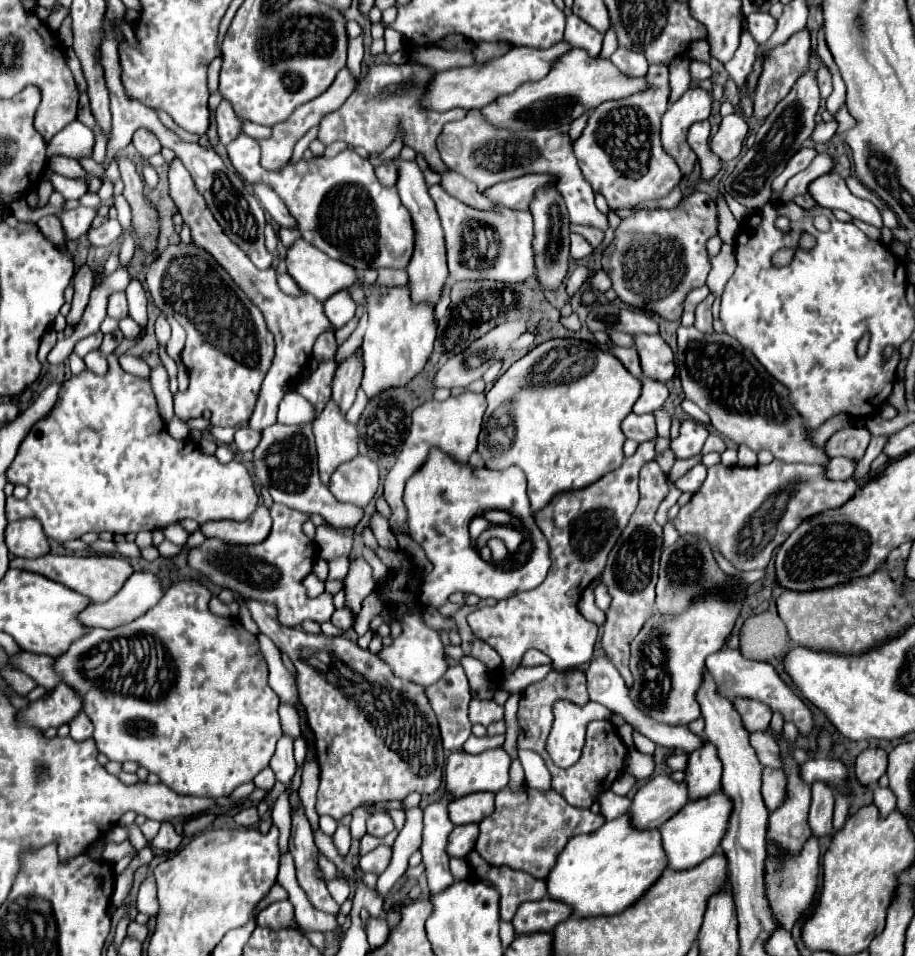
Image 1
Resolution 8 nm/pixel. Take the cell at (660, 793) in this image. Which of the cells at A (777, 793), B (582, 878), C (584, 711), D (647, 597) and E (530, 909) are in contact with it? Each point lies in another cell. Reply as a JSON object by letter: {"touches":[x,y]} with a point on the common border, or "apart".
{"A":"apart","B":{"touches":[636,827]},"C":"apart","D":"apart","E":"apart"}

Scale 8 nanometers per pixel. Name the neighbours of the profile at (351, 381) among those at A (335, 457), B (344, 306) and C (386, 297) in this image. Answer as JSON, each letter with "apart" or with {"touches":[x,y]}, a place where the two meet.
{"A":{"touches":[337,407]},"B":"apart","C":{"touches":[362,370]}}

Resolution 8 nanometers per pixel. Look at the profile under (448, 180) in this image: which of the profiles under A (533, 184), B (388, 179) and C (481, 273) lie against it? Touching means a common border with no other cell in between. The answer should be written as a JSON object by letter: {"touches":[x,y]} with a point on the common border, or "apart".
{"A":{"touches":[487,197]},"B":"apart","C":{"touches":[461,200]}}

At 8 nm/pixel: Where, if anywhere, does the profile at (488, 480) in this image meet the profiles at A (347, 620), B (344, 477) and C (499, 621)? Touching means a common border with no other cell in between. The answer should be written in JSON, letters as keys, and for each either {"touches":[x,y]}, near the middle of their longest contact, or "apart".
{"A":"apart","B":"apart","C":{"touches":[549,557]}}

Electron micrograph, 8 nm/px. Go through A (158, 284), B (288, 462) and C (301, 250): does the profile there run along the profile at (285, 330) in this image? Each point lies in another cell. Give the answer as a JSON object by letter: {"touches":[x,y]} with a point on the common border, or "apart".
{"A":{"touches":[253,305]},"B":{"touches":[267,426]},"C":{"touches":[313,296]}}

